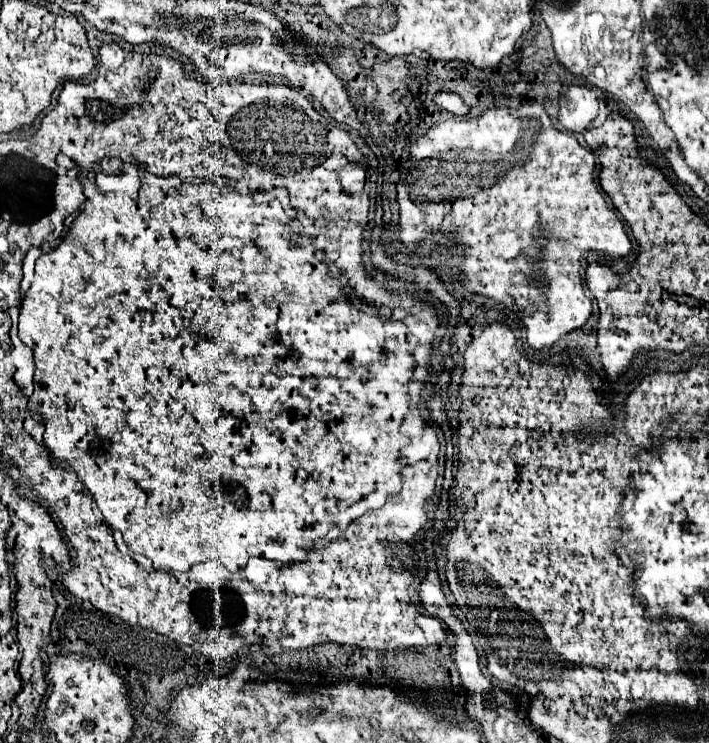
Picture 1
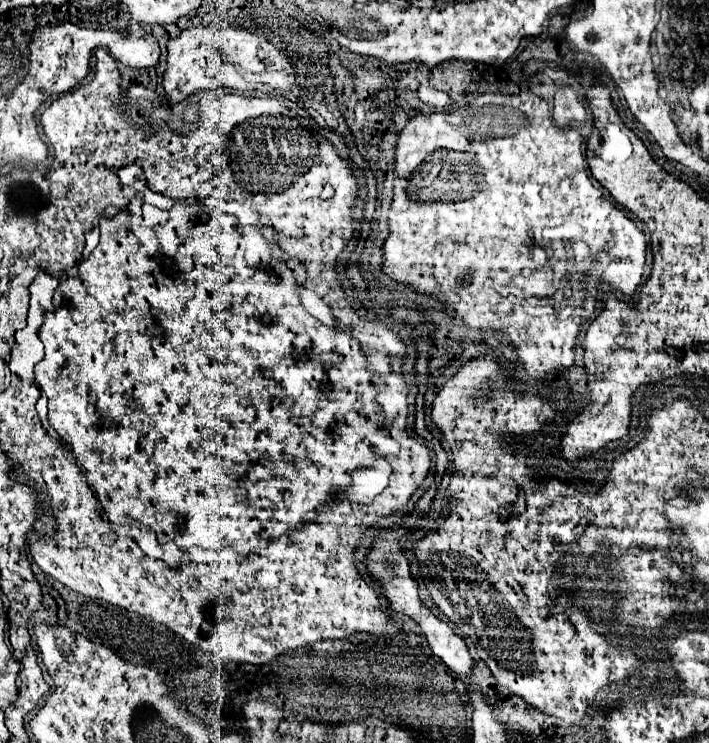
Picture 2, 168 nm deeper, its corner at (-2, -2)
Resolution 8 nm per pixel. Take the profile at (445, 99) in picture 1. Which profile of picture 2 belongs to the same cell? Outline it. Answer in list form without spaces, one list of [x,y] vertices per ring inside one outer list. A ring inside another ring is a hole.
[[[419,85],[419,87],[415,89],[415,93],[417,93],[417,99],[421,99],[425,105],[435,107],[435,109],[439,109],[439,111],[451,105],[449,95],[447,95],[447,93],[443,93],[443,91],[437,91],[437,89],[433,89],[433,87]]]

